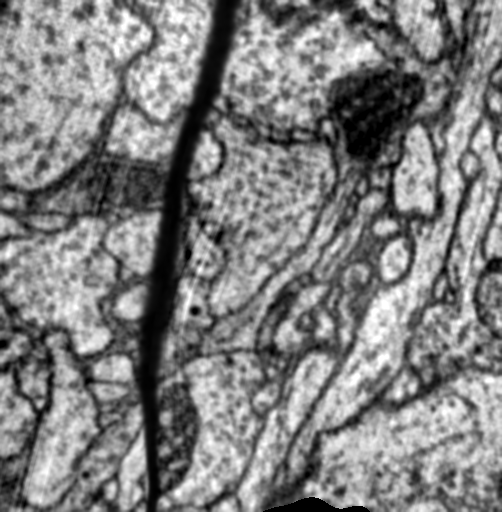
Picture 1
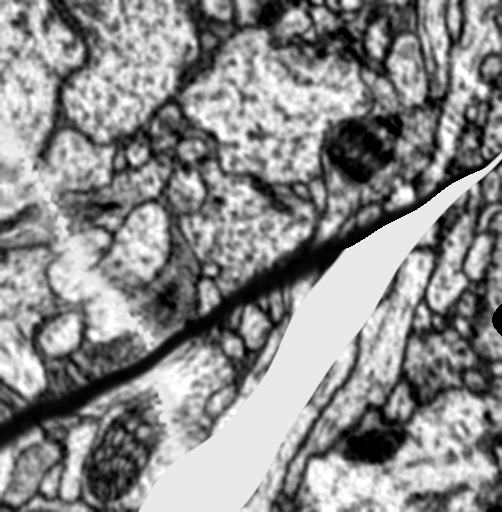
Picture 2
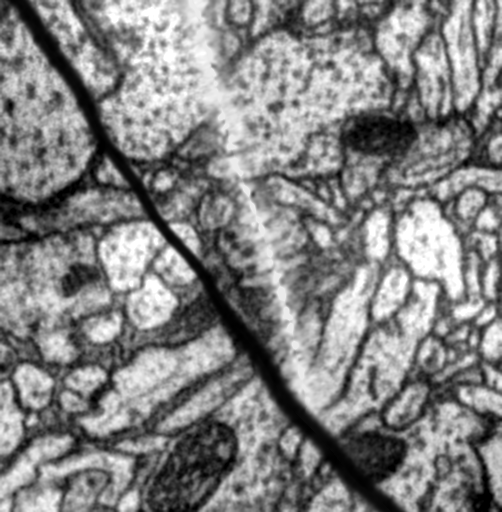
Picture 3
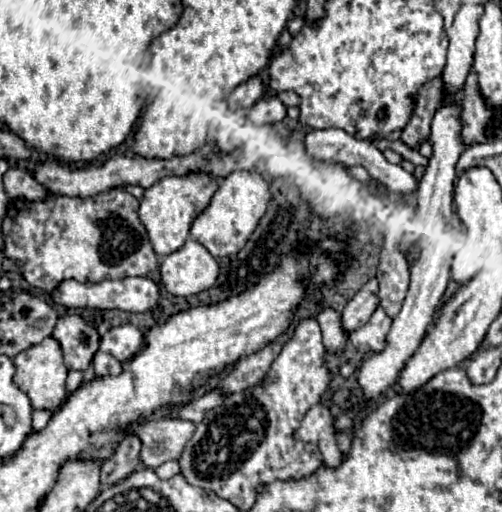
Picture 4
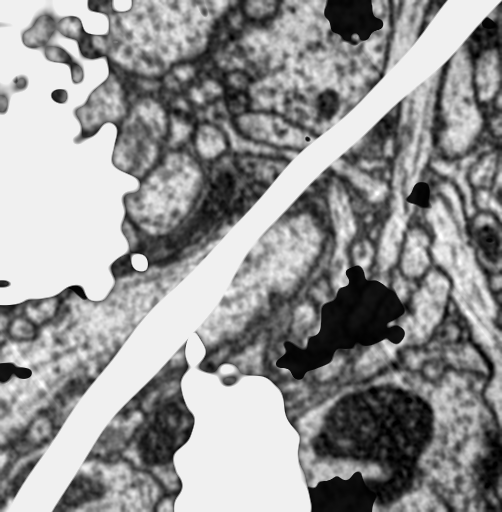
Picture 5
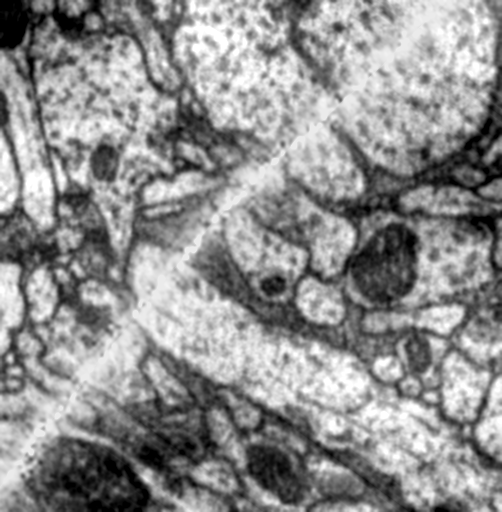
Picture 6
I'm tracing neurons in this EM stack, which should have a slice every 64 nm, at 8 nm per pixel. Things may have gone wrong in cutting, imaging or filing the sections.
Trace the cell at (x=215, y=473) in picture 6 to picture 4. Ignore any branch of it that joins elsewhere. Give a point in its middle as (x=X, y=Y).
(x=318, y=428)

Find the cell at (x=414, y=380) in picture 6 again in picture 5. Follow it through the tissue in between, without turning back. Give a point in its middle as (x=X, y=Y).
(x=21, y=328)

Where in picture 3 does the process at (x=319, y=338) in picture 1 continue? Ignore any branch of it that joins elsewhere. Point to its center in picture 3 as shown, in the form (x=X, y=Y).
(x=313, y=312)

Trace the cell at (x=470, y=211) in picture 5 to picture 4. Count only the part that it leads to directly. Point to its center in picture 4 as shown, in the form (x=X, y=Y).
(x=494, y=155)

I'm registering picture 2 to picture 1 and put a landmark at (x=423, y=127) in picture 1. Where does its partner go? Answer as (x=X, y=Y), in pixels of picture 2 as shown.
(x=404, y=167)

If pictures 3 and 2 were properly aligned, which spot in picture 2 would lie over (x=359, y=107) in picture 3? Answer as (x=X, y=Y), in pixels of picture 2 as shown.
(x=343, y=116)

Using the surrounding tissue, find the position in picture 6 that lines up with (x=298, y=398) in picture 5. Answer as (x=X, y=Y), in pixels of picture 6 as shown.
(x=156, y=451)

